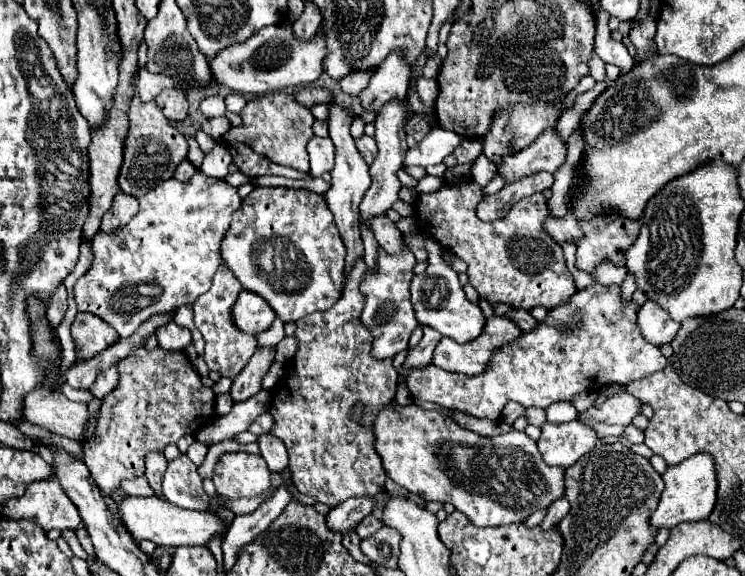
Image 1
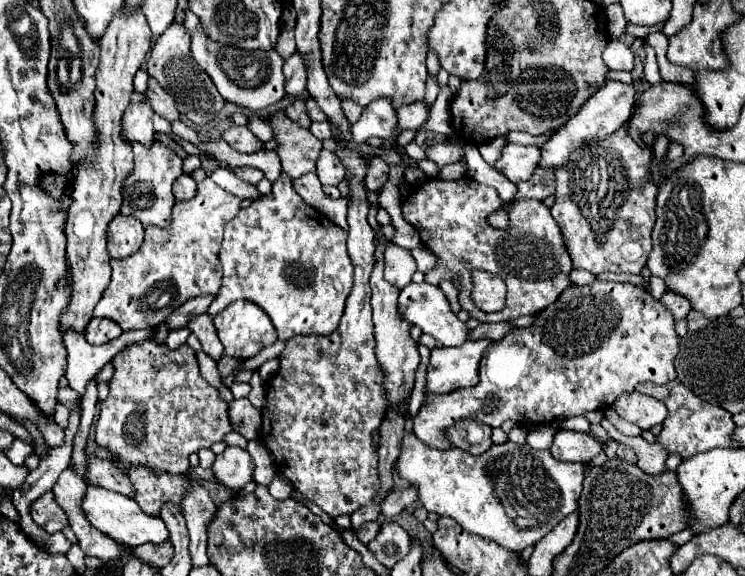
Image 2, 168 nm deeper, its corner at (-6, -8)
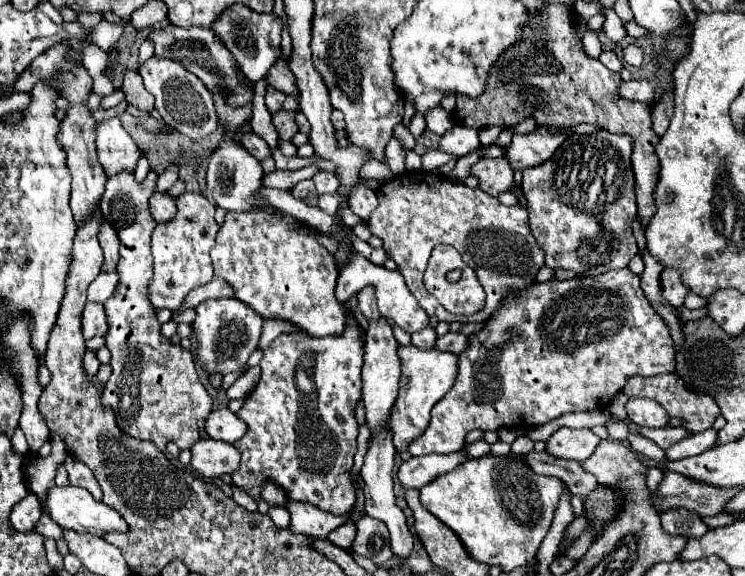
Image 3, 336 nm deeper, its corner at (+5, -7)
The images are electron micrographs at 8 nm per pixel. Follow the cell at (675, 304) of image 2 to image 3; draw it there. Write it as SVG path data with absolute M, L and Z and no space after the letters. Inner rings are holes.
M665 269L661 273L661 295L663 295L665 301L669 301L675 307L683 305L683 299L687 295L687 287L681 285L681 279L679 279L677 271Z

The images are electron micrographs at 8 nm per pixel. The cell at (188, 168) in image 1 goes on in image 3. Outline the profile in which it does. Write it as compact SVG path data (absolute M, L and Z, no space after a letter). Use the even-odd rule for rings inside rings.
M167 191L155 193L153 199L149 199L149 207L153 211L153 219L157 219L159 223L169 221L175 215L175 197L169 195Z

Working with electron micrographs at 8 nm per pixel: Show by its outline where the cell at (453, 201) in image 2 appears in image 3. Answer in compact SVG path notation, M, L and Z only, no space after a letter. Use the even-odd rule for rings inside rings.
M405 171L393 181L383 183L377 189L377 197L379 205L369 217L367 225L373 235L385 241L383 247L399 265L407 287L413 291L421 307L425 307L431 317L437 315L439 321L487 321L501 307L507 295L517 295L531 287L535 283L535 275L545 265L545 251L531 233L527 209L521 205L501 205L497 197L487 195L479 187L473 189L465 183L455 183L439 173ZM439 243L453 245L463 255L465 263L477 271L477 277L487 293L485 307L477 315L453 315L445 311L445 307L441 307L441 303L425 289L423 273L433 247Z

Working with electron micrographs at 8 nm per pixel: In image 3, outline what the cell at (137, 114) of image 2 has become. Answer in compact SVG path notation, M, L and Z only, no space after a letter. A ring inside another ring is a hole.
M117 117L105 119L97 125L97 153L107 177L125 169L133 171L141 157L141 149Z

